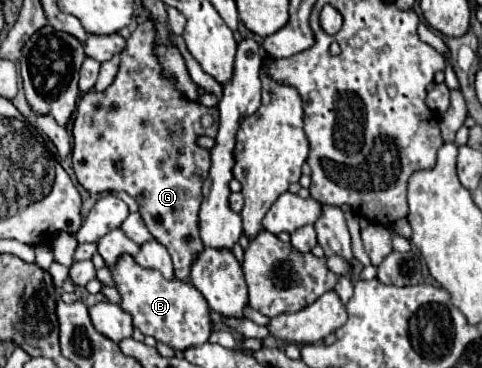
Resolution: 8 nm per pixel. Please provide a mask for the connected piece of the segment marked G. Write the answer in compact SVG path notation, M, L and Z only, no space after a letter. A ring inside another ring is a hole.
M153 21L139 23L137 29L127 39L127 47L121 53L121 67L115 81L101 93L85 93L75 111L73 119L73 171L77 181L89 193L129 193L137 203L141 217L149 233L169 249L173 259L177 279L189 281L191 265L197 255L205 249L199 237L199 205L201 205L201 187L205 175L209 175L209 151L197 145L197 137L207 135L215 137L219 127L217 107L205 107L199 101L189 101L175 87L175 79L163 75L159 57L155 55L155 25Z

